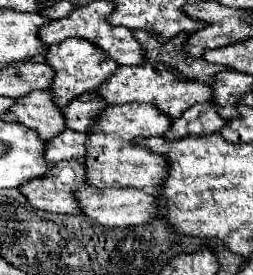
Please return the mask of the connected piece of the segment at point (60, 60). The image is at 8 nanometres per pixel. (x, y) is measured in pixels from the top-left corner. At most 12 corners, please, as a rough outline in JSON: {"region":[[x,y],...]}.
{"region":[[90,40],[50,46],[52,92],[62,108],[118,70]]}

